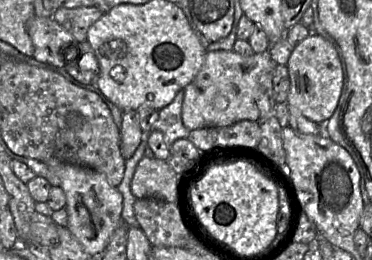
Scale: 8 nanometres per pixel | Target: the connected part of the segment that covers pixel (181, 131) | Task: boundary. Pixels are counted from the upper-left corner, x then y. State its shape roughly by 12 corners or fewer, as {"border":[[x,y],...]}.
{"border":[[184,91],[159,110],[153,131],[169,148],[190,130],[182,122]]}

